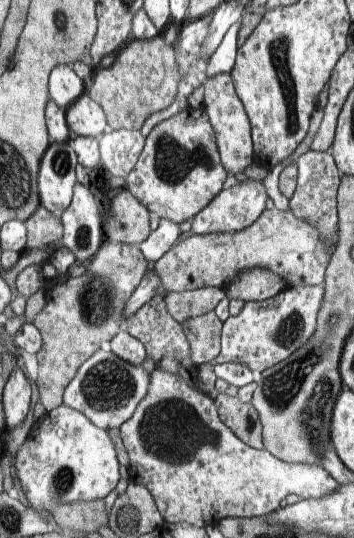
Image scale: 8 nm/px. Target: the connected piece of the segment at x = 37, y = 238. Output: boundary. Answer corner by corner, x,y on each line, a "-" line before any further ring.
43,205
34,216
25,221
27,229
27,248
41,248
58,243
62,239
63,225
61,217
46,209

